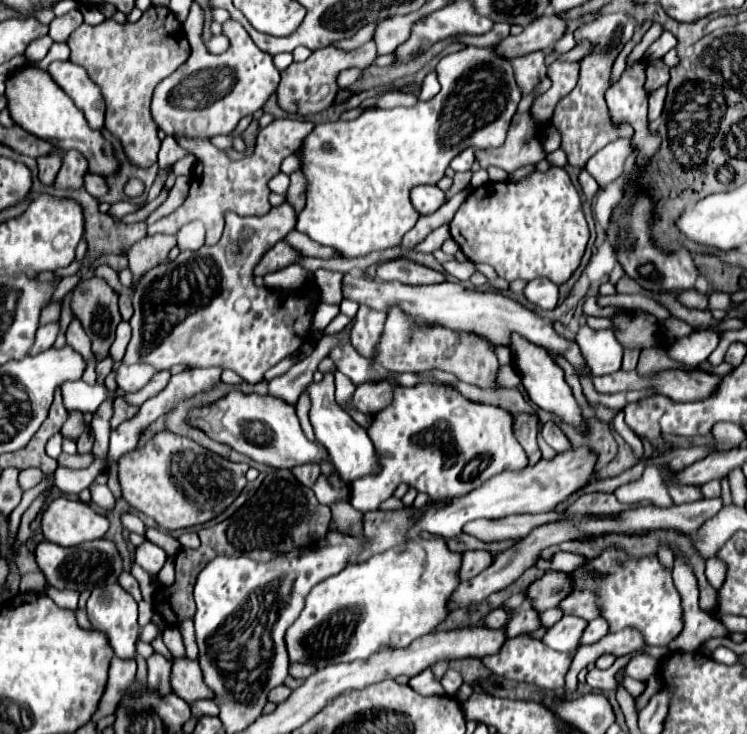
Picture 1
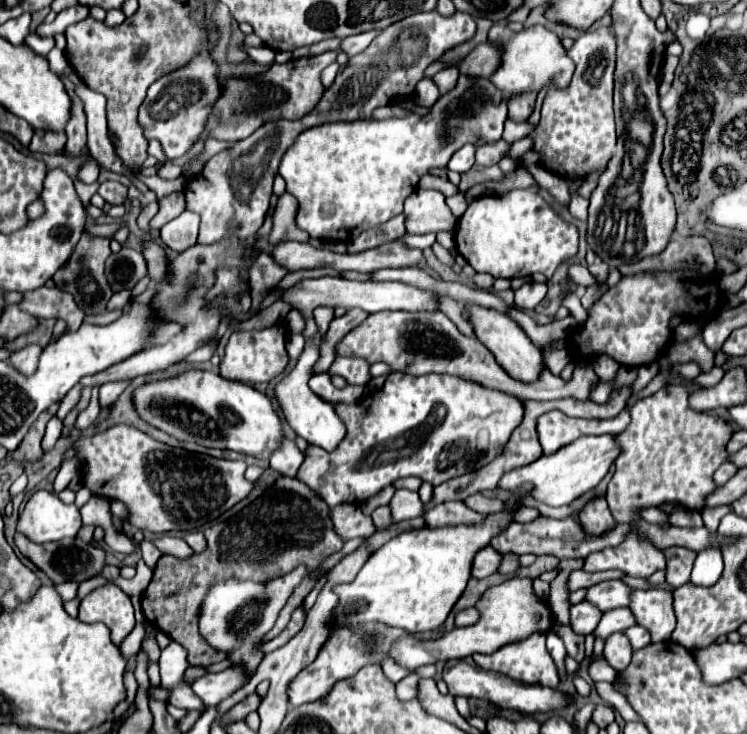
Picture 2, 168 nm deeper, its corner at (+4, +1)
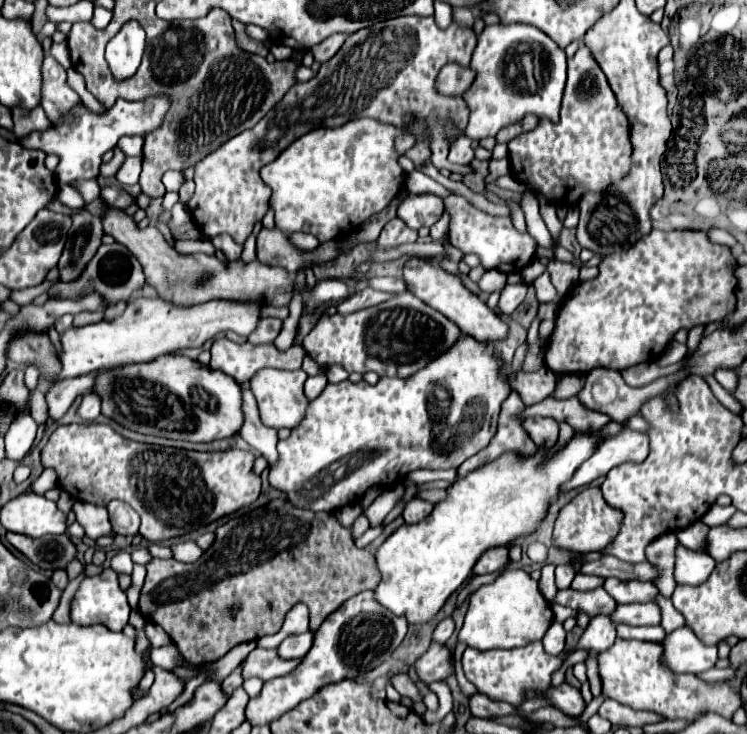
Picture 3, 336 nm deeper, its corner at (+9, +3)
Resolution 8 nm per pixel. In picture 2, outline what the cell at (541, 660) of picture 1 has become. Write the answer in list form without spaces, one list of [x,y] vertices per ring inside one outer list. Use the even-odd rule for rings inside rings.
[[[534,633],[524,641],[518,643],[510,643],[506,647],[500,647],[496,653],[492,655],[480,655],[474,653],[472,659],[476,661],[478,667],[486,669],[486,671],[496,671],[502,673],[514,681],[520,683],[530,683],[530,685],[542,685],[556,689],[560,683],[560,675],[558,675],[558,667],[554,663],[554,659],[550,657],[550,653],[546,651],[546,635],[544,633]]]

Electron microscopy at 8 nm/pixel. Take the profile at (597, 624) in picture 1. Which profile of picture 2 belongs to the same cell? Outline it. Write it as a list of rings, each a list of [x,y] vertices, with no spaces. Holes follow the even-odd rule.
[[[618,607],[618,609],[610,609],[602,615],[594,635],[606,639],[606,635],[612,635],[614,631],[626,631],[634,625],[636,625],[636,617],[632,615],[630,607]]]

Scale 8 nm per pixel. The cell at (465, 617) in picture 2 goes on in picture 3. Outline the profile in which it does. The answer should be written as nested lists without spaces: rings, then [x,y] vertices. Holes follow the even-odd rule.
[[[447,617],[437,625],[437,629],[433,633],[433,641],[445,643],[453,635],[453,631],[455,631],[455,621],[453,621],[453,617]]]

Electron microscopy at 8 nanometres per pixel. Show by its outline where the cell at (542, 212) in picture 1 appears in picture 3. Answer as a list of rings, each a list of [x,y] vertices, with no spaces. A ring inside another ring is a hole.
[[[459,195],[447,197],[445,207],[451,215],[451,221],[449,221],[451,245],[461,249],[463,253],[475,253],[481,259],[481,265],[485,271],[497,269],[501,273],[521,273],[535,259],[539,243],[529,233],[517,231],[511,219],[495,217],[485,211],[479,211],[465,197],[459,197]]]

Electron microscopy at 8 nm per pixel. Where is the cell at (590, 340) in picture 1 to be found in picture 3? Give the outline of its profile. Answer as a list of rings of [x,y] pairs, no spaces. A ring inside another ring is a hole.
[[[597,367],[593,369],[589,375],[587,375],[587,383],[583,387],[583,391],[579,393],[579,399],[585,407],[589,409],[595,409],[595,411],[601,411],[601,413],[607,413],[613,421],[621,423],[633,415],[637,415],[637,409],[643,405],[643,401],[651,399],[653,395],[659,395],[663,391],[667,391],[669,387],[675,387],[677,383],[681,383],[683,379],[689,377],[689,369],[683,369],[683,371],[677,371],[673,375],[665,375],[665,377],[659,377],[655,379],[653,383],[645,385],[645,387],[627,387],[627,383],[623,381],[621,373],[619,371],[611,371],[611,369],[605,369],[605,367]]]

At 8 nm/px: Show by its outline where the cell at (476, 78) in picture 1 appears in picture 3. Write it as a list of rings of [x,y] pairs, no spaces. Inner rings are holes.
[[[353,119],[341,127],[321,127],[305,133],[289,145],[273,163],[261,169],[261,179],[271,187],[271,207],[275,209],[275,225],[285,233],[311,233],[321,243],[353,233],[369,217],[383,211],[405,189],[405,171],[399,165],[395,137],[403,131],[375,119]]]

